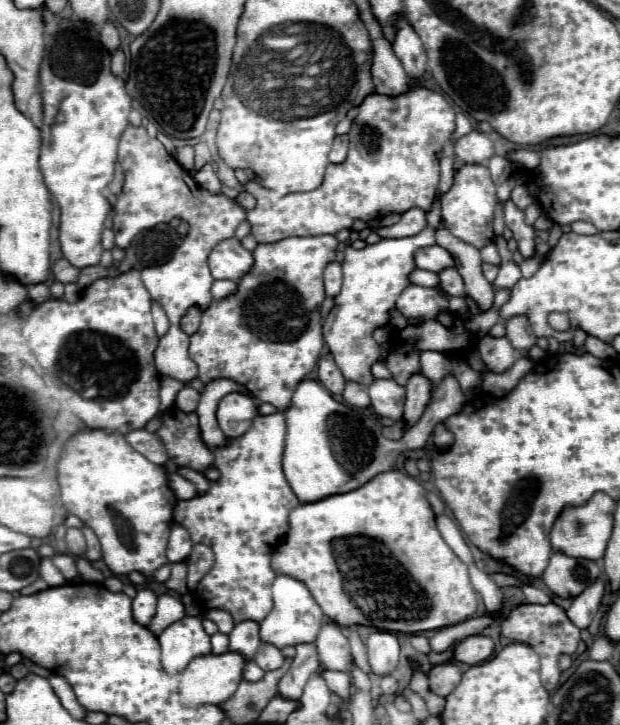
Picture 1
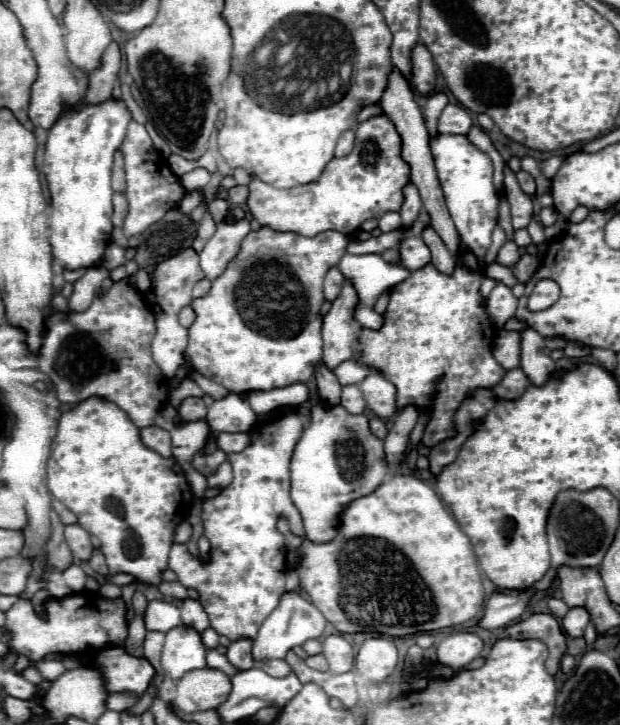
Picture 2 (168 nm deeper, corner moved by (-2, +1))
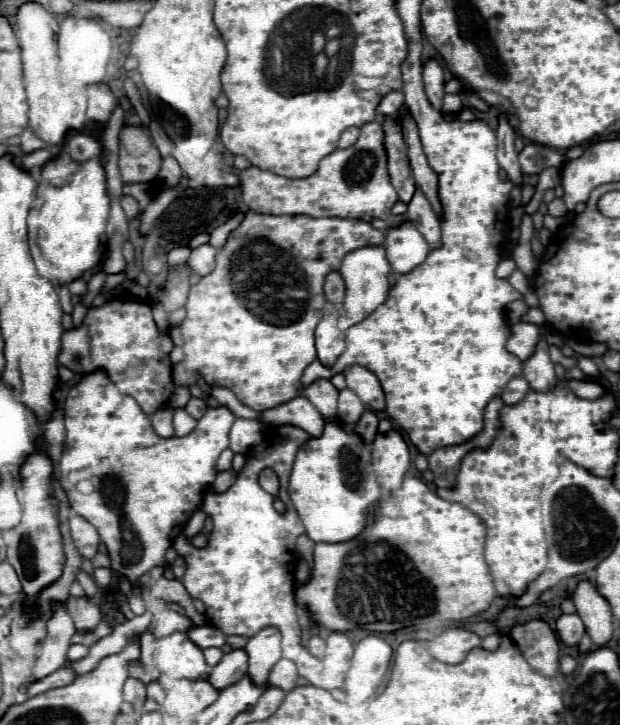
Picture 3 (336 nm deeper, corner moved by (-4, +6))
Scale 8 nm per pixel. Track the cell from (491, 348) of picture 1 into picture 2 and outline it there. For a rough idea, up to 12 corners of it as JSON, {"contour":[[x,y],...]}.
{"contour":[[501,329],[493,355],[503,369],[519,367],[521,333]]}

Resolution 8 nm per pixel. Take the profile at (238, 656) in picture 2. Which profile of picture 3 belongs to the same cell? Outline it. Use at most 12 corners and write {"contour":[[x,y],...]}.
{"contour":[[231,650],[211,670],[223,690],[247,674],[247,652]]}

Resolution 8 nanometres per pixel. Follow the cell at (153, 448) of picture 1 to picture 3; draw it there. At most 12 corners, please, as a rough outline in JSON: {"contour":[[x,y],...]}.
{"contour":[[159,408],[151,416],[155,434],[175,436],[171,420],[173,408]]}

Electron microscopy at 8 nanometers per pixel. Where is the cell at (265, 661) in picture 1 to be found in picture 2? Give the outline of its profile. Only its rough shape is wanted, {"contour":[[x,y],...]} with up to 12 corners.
{"contour":[[281,659],[259,663],[271,677],[285,677],[291,673],[289,665]]}

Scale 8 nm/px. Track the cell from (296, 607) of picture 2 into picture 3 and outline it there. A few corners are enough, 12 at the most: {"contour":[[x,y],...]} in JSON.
{"contour":[[265,626],[249,638],[249,676],[265,684],[281,660],[281,634]]}

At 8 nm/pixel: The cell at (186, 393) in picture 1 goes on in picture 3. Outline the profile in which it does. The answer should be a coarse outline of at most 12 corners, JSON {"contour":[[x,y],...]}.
{"contour":[[191,398],[185,410],[199,420],[207,404],[201,398]]}

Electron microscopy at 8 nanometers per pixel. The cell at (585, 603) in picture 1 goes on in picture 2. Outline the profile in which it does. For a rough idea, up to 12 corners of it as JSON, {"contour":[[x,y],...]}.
{"contour":[[569,609],[563,629],[569,637],[583,637],[589,613]]}

